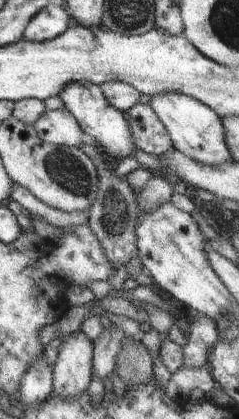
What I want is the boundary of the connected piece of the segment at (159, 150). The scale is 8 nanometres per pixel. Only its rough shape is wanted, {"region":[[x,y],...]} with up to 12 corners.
{"region":[[148,104],[124,117],[137,148],[158,156],[173,148]]}

